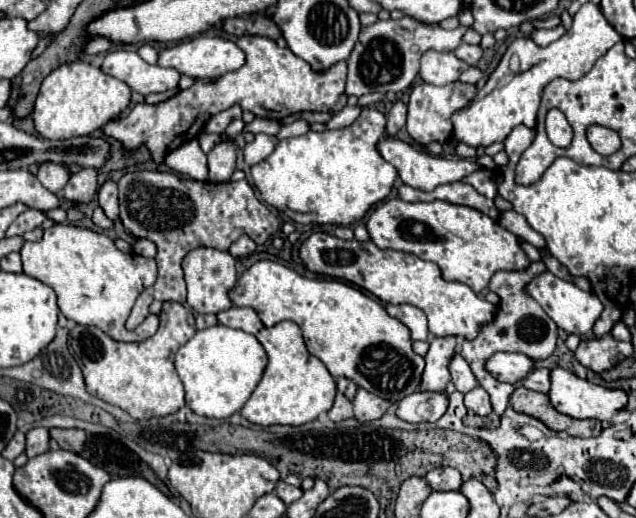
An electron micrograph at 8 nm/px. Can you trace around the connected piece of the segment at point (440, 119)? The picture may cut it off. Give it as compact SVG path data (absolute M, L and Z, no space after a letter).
M454 81L450 85L430 85L430 83L422 83L416 85L410 93L408 99L408 121L406 121L406 129L410 133L410 137L420 143L420 145L428 145L432 141L438 143L446 143L452 137L452 113L466 107L476 95L476 87L474 85L466 85L460 81Z

